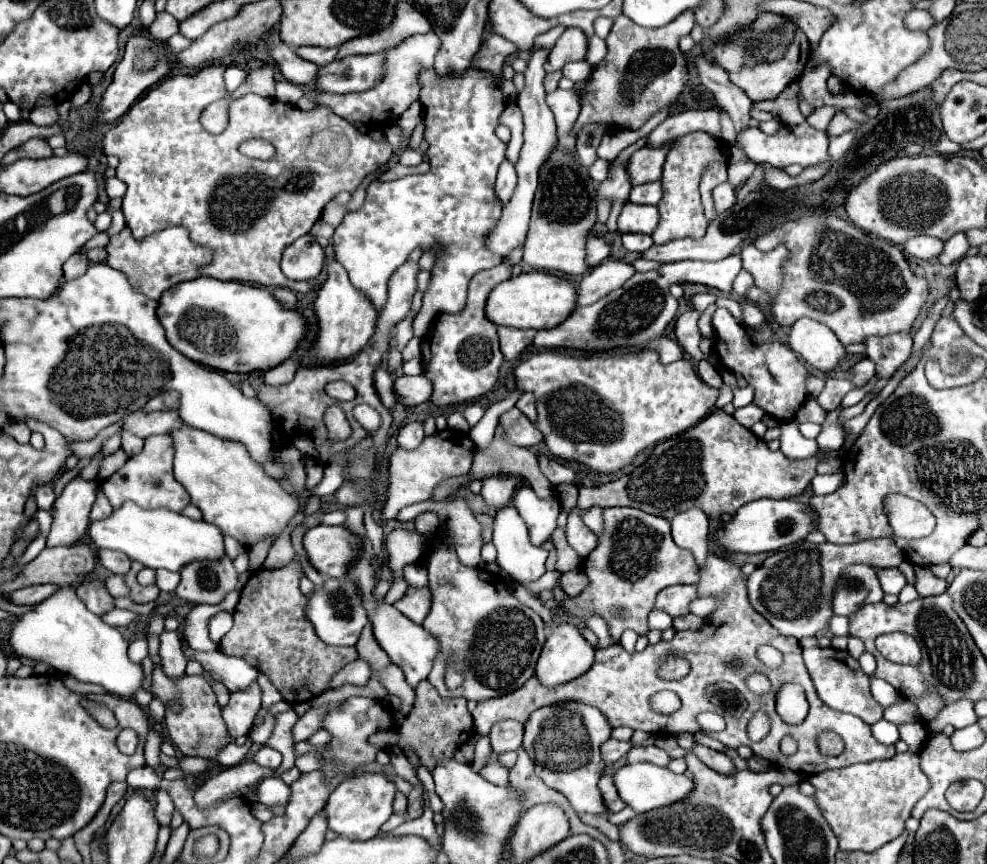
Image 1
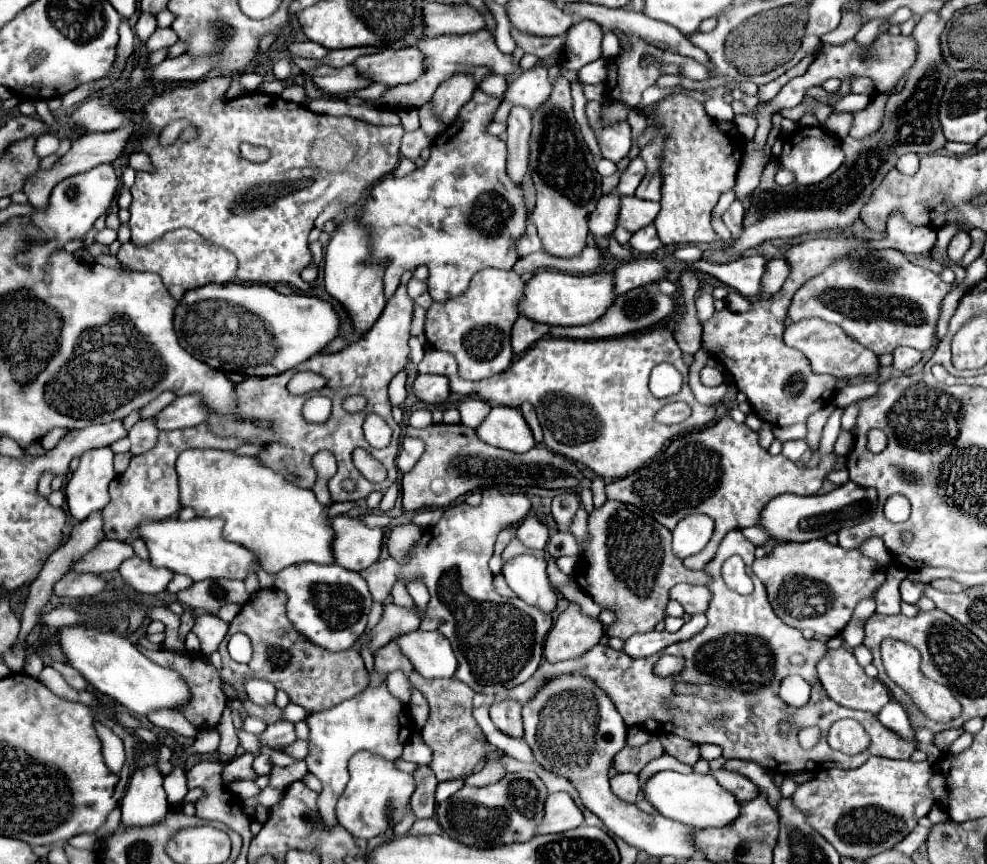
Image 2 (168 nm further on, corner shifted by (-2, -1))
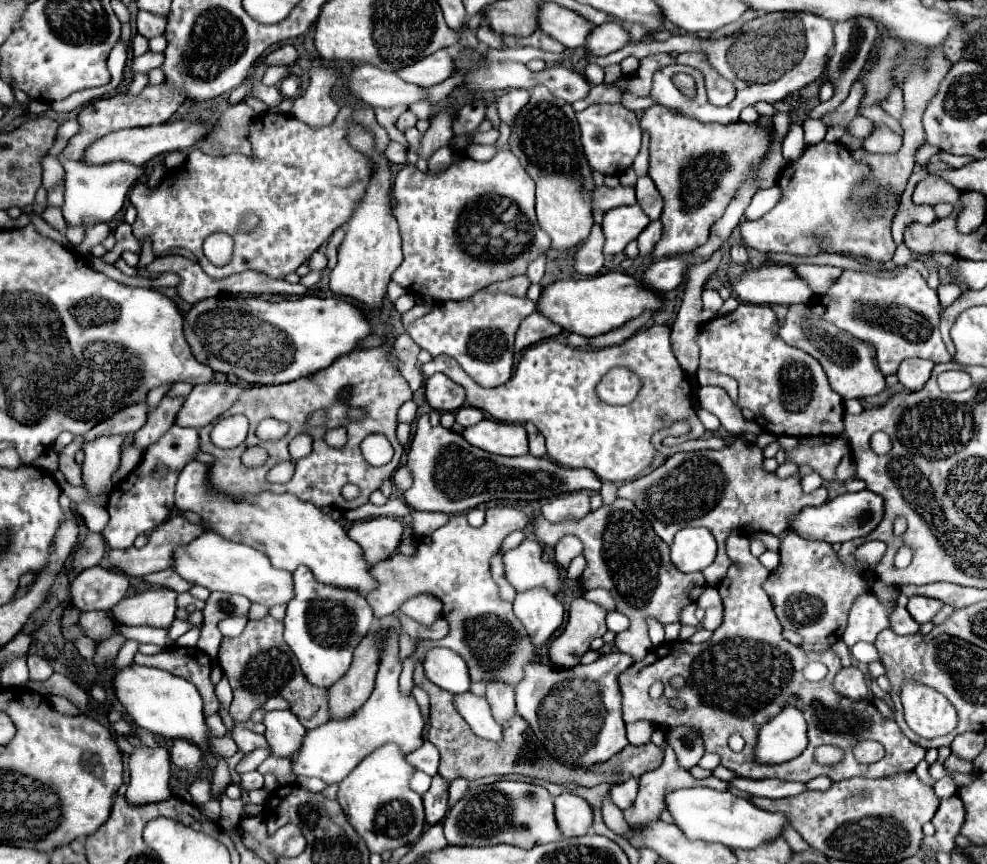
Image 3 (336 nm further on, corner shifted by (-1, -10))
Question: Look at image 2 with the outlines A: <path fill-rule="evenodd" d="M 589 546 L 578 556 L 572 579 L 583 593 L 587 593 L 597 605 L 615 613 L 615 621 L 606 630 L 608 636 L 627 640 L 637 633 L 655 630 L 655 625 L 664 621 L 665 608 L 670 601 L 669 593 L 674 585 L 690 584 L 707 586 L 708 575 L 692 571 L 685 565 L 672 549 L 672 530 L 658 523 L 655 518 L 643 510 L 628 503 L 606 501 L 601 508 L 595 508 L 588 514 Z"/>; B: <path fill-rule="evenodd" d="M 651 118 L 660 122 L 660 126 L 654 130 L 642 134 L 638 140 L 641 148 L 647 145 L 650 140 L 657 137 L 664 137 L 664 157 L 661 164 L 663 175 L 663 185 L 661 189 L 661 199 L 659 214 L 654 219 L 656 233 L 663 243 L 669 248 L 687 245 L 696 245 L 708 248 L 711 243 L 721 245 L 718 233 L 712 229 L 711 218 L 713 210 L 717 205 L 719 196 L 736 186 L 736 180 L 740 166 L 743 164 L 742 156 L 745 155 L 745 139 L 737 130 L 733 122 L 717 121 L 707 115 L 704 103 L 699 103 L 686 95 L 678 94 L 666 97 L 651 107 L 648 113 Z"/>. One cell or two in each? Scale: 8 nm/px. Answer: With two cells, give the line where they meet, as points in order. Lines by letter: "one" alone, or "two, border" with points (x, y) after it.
A: one
B: one

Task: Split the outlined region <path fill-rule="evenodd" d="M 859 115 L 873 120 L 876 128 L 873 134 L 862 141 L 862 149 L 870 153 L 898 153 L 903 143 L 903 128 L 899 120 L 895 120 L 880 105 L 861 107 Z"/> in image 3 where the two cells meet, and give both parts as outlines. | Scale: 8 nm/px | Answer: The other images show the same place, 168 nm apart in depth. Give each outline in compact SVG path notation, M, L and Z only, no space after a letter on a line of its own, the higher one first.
M880 105L861 107L859 109L859 115L869 118L869 120L873 120L875 124L887 124L891 128L891 130L895 132L895 134L903 137L903 128L899 120L895 120L892 116L890 116L890 114L887 114Z
M877 123L873 134L862 141L862 149L870 153L894 154L898 153L903 143L903 137L895 134L884 123Z

